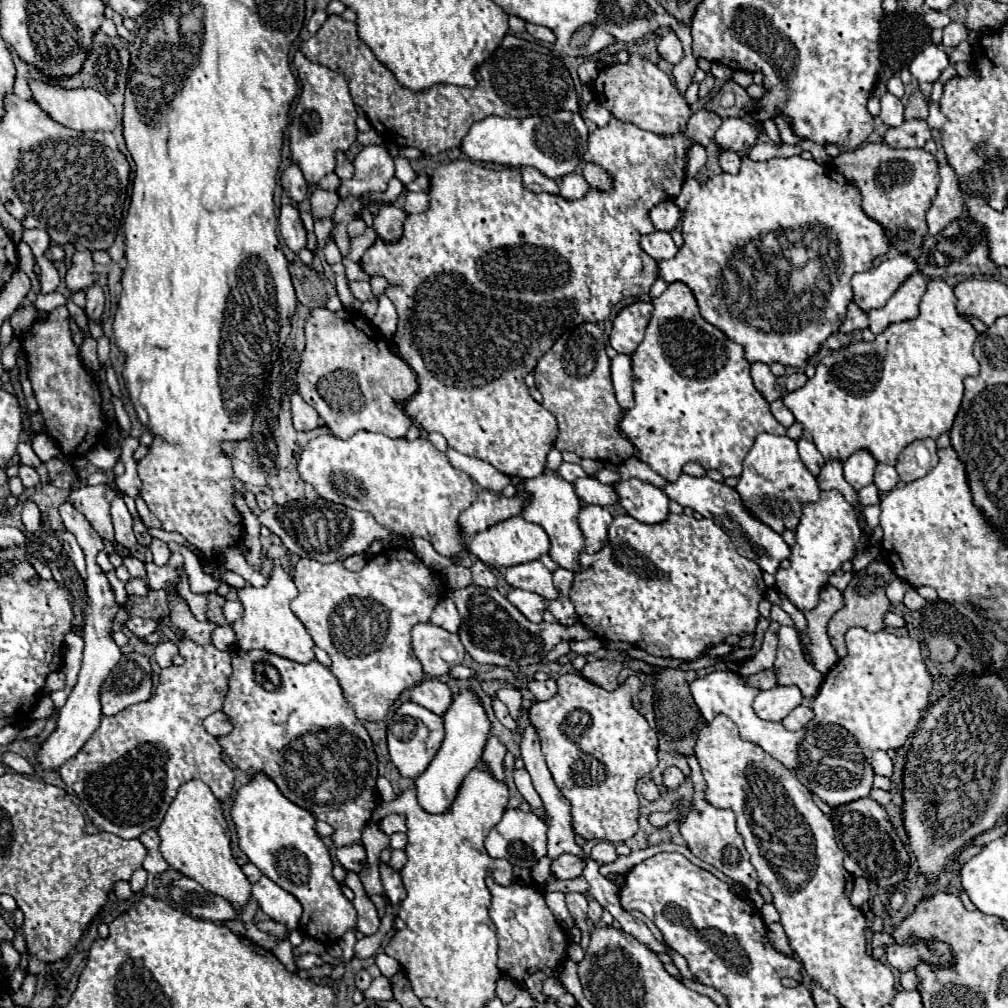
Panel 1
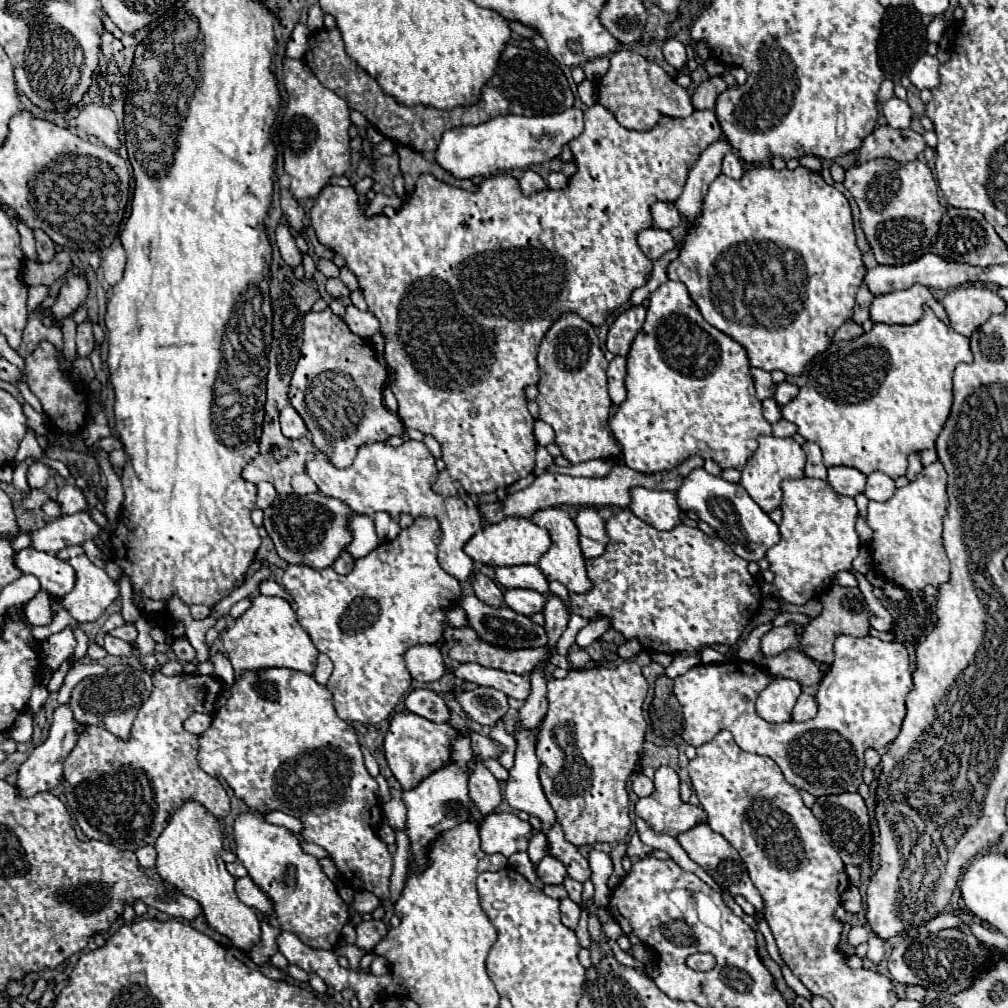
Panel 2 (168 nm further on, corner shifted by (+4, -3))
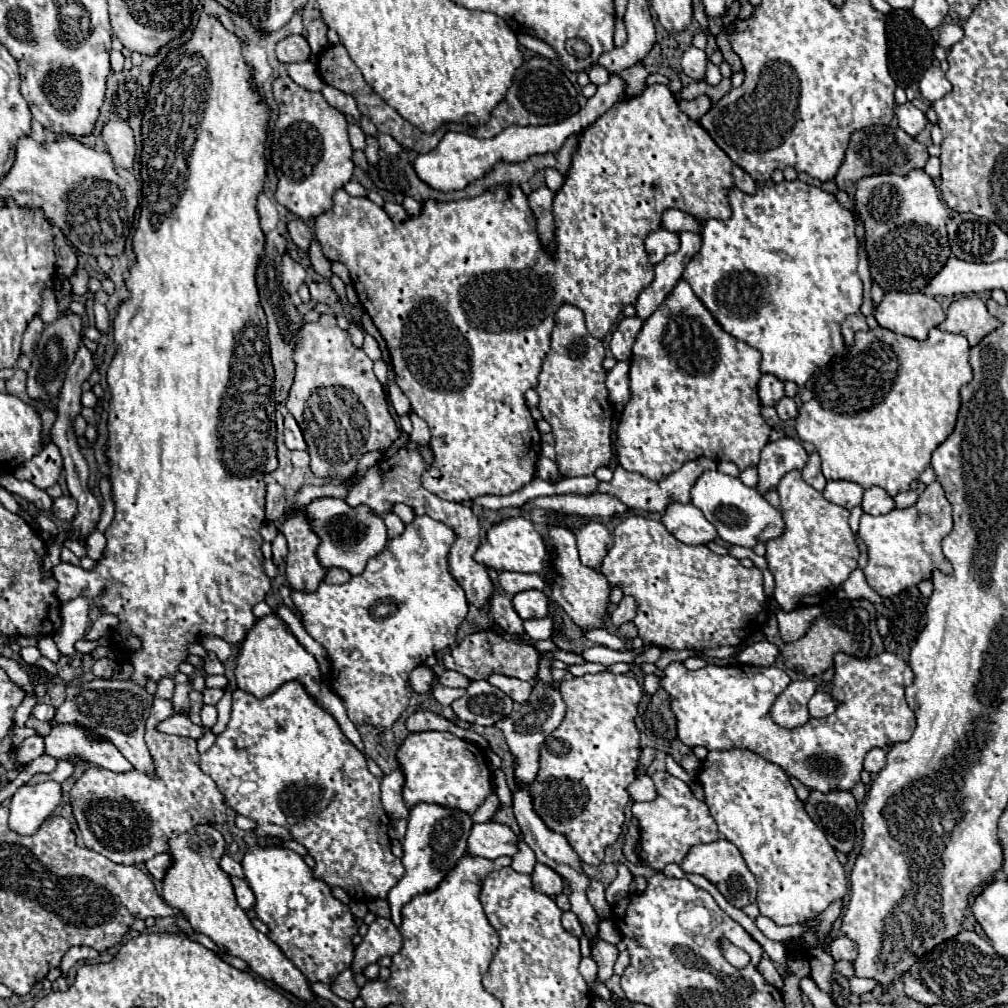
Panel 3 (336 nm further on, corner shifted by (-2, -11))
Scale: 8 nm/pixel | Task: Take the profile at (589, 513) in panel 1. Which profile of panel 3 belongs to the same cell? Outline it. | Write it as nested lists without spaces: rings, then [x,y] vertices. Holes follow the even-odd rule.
[[[589,521],[585,523],[585,527],[577,529],[575,535],[577,535],[581,563],[591,569],[599,569],[603,557],[607,555],[607,551],[613,545],[613,537],[607,531],[607,527],[599,521]]]

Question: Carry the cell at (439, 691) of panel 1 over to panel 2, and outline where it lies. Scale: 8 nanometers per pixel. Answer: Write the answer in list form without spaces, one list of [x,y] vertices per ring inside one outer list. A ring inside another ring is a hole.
[[[413,689],[405,697],[405,707],[407,707],[407,711],[411,711],[419,717],[425,717],[433,723],[447,723],[447,719],[449,719],[449,709],[447,709],[445,701],[429,689]]]

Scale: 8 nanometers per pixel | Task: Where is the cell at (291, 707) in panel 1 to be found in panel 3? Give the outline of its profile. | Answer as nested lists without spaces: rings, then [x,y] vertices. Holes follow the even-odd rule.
[[[289,681],[285,685],[281,685],[277,691],[273,691],[267,697],[257,699],[255,695],[247,693],[247,691],[233,691],[233,711],[231,711],[231,721],[227,723],[225,731],[221,735],[217,735],[215,745],[205,751],[201,755],[201,771],[207,773],[219,787],[219,791],[225,795],[227,803],[231,809],[235,809],[239,815],[251,817],[259,823],[259,827],[255,829],[257,835],[269,835],[269,837],[279,837],[279,839],[295,839],[297,843],[305,845],[309,855],[315,859],[315,867],[313,873],[317,879],[325,881],[329,887],[341,887],[347,889],[347,893],[357,899],[357,901],[371,901],[371,899],[387,899],[389,891],[401,881],[401,877],[405,875],[405,869],[401,865],[401,859],[397,859],[391,853],[389,847],[389,815],[385,813],[385,809],[381,807],[381,791],[379,785],[381,781],[371,775],[371,771],[367,769],[367,759],[361,751],[355,749],[355,745],[343,735],[339,723],[335,721],[335,717],[331,713],[327,713],[309,693],[307,689],[299,683],[299,681]]]

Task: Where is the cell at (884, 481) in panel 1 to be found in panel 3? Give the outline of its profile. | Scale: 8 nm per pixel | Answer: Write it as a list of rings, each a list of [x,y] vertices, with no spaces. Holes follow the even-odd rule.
[[[869,487],[863,495],[861,507],[865,513],[883,515],[883,513],[889,513],[891,509],[895,509],[895,501],[883,487]]]

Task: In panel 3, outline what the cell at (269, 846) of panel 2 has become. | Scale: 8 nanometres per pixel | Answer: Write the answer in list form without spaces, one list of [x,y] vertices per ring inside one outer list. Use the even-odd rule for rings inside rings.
[[[255,845],[249,847],[249,851],[245,853],[243,861],[243,871],[245,871],[245,881],[249,883],[249,887],[255,893],[255,913],[257,917],[269,927],[269,939],[275,941],[281,951],[285,953],[285,957],[313,983],[313,981],[323,981],[323,983],[331,983],[341,971],[351,967],[353,961],[353,943],[351,937],[357,933],[357,925],[355,925],[355,917],[349,911],[347,905],[343,905],[341,901],[337,901],[331,895],[331,889],[325,881],[317,879],[313,875],[313,869],[303,861],[301,855],[297,855],[295,851],[287,849],[287,847],[279,847],[279,845]]]

